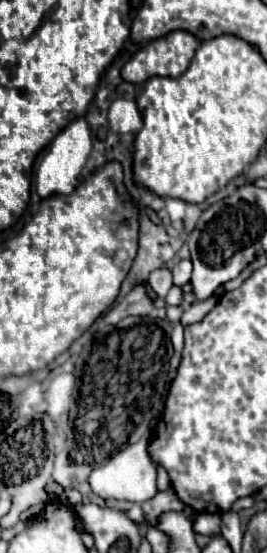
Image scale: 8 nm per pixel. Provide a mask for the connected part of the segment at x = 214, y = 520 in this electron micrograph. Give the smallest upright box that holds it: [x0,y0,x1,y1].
[193,514,221,536]

